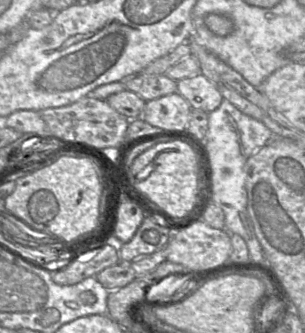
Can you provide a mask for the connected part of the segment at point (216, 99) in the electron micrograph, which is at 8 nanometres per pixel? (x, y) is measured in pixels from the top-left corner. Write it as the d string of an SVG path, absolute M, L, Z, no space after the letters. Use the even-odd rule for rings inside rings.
M201 73L179 80L177 93L189 102L193 110L206 113L216 110L224 100L216 86Z

